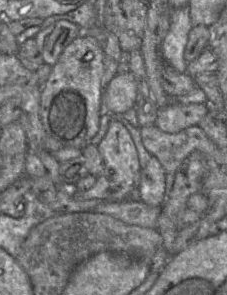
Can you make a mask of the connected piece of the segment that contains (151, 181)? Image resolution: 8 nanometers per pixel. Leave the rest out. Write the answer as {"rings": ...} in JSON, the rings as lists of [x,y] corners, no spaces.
{"rings":[[[151,156],[141,171],[141,180],[138,187],[138,198],[149,206],[162,206],[165,199],[166,173],[159,160]]]}

